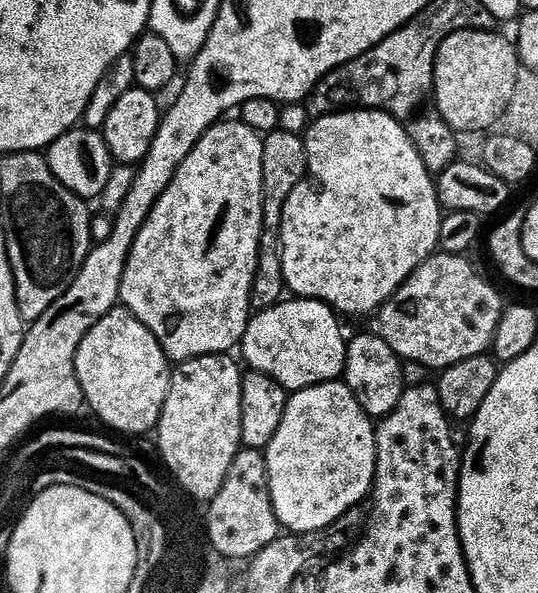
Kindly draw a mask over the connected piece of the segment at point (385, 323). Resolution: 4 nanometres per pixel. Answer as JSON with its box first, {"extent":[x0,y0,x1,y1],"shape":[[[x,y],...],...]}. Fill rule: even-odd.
{"extent":[371,254,506,372],"shape":[[[433,254],[397,287],[392,297],[371,319],[371,329],[377,337],[390,344],[390,348],[394,348],[396,355],[405,363],[417,362],[428,370],[439,372],[449,370],[462,360],[479,358],[489,353],[496,338],[500,318],[506,309],[506,302],[500,299],[499,292],[467,262],[468,260],[459,254]]]}

